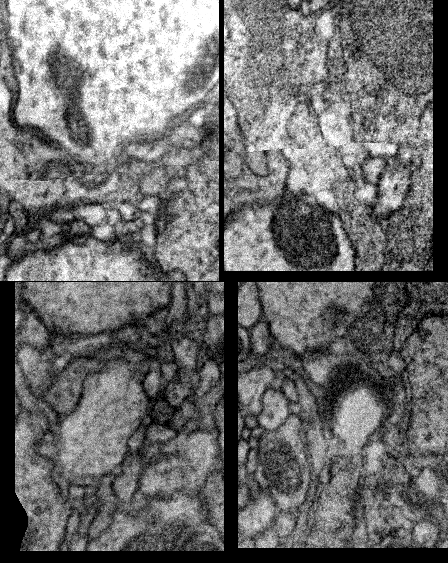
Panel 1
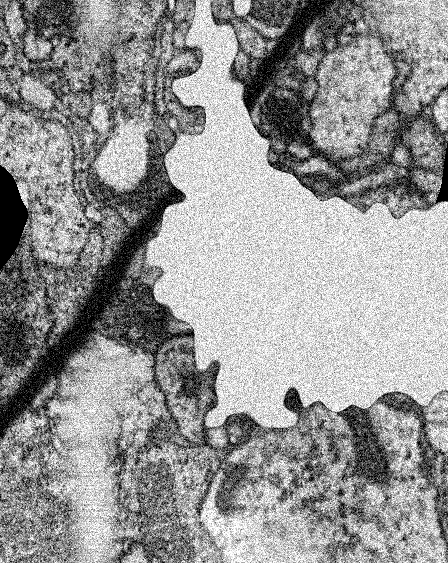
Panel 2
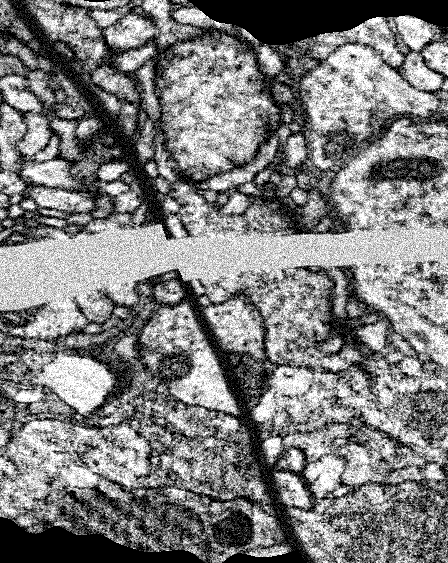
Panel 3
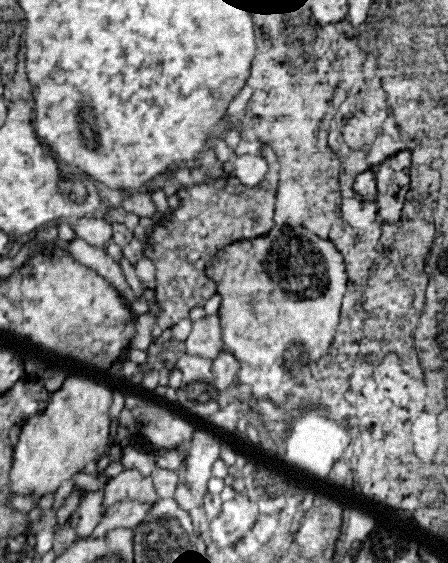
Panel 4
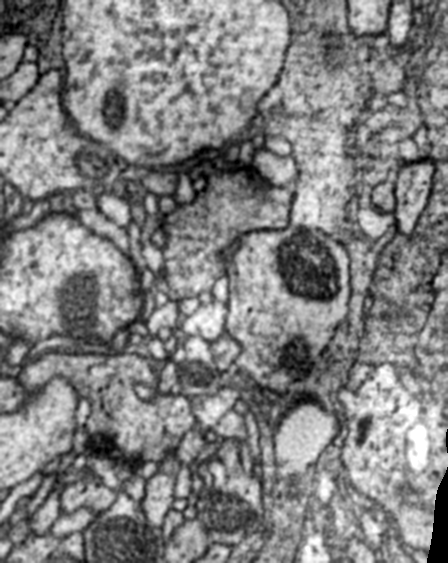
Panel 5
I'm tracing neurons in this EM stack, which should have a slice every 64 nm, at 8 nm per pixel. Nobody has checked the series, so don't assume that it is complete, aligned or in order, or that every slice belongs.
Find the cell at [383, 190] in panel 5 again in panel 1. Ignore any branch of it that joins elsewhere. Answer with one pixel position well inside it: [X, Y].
[372, 171]

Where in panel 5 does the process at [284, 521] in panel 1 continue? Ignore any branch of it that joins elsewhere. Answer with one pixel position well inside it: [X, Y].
[216, 555]

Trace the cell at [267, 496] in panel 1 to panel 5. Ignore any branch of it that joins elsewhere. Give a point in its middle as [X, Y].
[189, 543]

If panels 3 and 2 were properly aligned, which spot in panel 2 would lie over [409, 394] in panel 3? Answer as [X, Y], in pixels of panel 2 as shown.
[163, 482]

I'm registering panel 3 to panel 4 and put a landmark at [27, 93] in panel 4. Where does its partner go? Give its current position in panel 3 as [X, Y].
[439, 115]

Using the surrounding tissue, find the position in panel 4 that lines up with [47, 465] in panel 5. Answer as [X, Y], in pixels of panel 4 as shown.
[81, 470]

